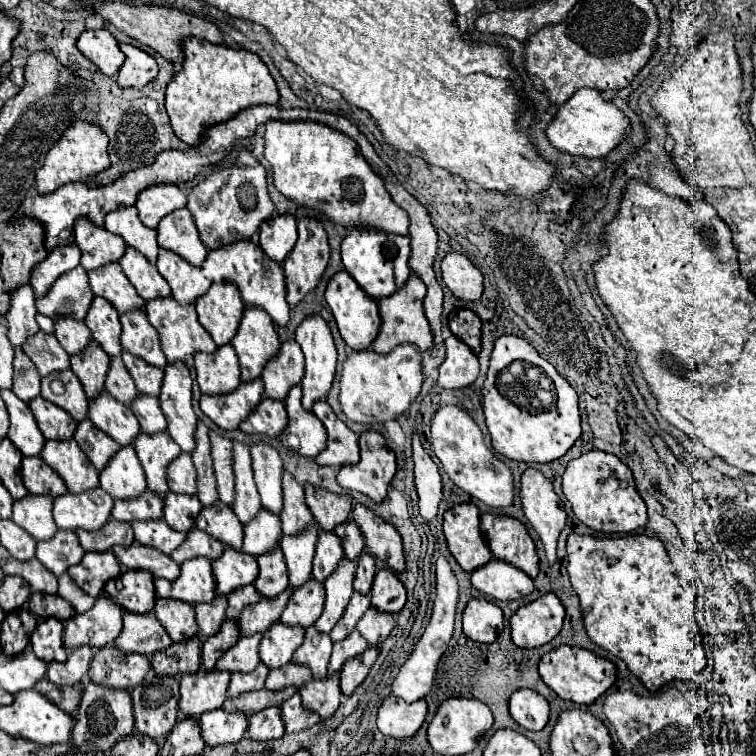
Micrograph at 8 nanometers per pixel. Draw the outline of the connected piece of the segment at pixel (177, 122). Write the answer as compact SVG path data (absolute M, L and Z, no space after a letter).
M198 37L182 41L182 71L174 73L166 91L166 111L172 129L186 145L198 145L202 131L214 123L228 121L238 111L254 105L278 105L278 87L264 61L246 49L214 45Z

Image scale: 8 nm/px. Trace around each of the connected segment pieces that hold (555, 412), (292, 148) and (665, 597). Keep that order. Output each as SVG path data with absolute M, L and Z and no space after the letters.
M502 335L496 339L488 377L482 387L482 407L492 435L492 447L508 459L550 463L566 455L580 437L576 391L522 337Z
M270 121L266 123L266 161L274 171L274 185L296 203L324 213L330 221L350 225L372 225L386 233L408 235L408 215L398 207L358 151L358 143L342 131L314 121Z
M570 533L568 573L580 597L588 637L620 657L648 691L654 693L674 679L694 679L704 669L706 657L696 621L698 589L674 571L660 539L648 535L598 539Z

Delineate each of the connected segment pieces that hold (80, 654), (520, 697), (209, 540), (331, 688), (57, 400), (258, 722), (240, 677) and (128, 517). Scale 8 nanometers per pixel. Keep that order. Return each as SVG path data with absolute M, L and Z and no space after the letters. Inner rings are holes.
M78 647L68 655L64 663L52 661L48 667L48 679L56 685L74 685L82 681L88 675L92 655L92 647Z
M518 689L510 697L512 719L528 731L540 731L548 723L548 701L534 689Z
M192 527L188 531L188 537L186 541L170 555L178 565L182 565L184 561L188 559L194 559L194 557L208 557L208 559L218 559L224 551L224 545L218 543L218 539L214 539L212 535L206 535L204 531Z
M324 677L324 679L312 679L306 683L306 687L300 687L300 695L304 701L304 707L310 711L316 711L322 719L328 719L340 705L340 677Z
M58 371L54 375L46 375L42 377L42 397L52 401L54 405L70 411L70 415L74 415L76 421L82 421L86 419L86 409L88 409L88 397L84 393L84 387L80 383L80 379L74 375L74 371ZM52 379L62 379L64 385L66 385L66 391L64 395L54 395L50 391L50 381Z
M268 707L250 717L248 735L256 741L280 739L284 735L284 723L280 715L280 707Z
M260 663L252 673L232 673L230 685L228 685L228 697L238 697L244 691L262 689L264 681L268 677L268 671L264 663Z
M144 491L138 499L114 499L112 517L116 521L138 521L138 519L160 519L164 501L154 491Z

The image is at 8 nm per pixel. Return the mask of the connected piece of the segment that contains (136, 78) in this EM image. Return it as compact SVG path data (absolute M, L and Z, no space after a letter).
M122 43L120 49L126 55L126 61L118 71L120 87L144 87L146 83L150 83L156 77L158 65L152 55L128 43Z

